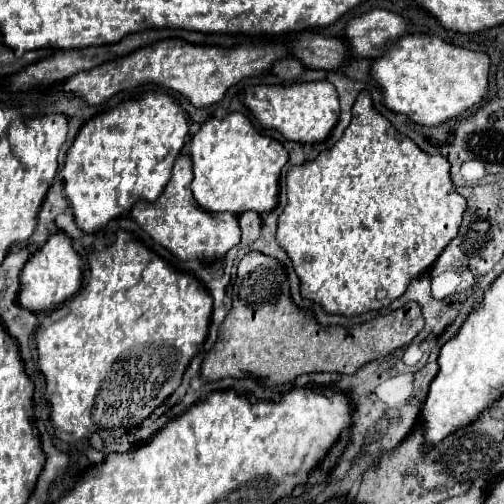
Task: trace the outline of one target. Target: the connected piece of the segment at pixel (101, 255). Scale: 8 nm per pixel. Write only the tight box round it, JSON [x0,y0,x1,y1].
[35,231,213,443]

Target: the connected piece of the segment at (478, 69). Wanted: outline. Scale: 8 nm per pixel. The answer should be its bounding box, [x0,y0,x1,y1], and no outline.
[371,35,491,127]

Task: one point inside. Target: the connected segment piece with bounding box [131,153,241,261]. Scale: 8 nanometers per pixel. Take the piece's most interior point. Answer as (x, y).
(176, 221)

